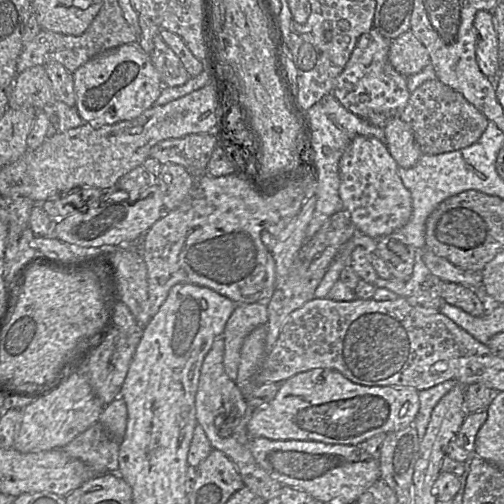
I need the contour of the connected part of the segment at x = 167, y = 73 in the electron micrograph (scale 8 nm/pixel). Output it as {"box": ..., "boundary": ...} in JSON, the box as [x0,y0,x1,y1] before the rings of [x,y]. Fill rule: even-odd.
{"box":[149,34,191,86],"boundary":[[[159,34],[153,39],[153,50],[149,56],[152,64],[159,72],[163,86],[182,86],[191,78],[181,60]]]}

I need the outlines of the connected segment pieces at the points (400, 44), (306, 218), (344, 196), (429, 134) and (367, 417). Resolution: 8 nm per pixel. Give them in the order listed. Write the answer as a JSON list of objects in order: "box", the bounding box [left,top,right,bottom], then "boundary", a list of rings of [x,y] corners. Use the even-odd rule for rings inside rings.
[{"box":[388,30,431,77],"boundary":[[[411,30],[391,41],[388,61],[405,77],[419,73],[431,63],[428,50]]]},{"box":[262,193,316,284],"boundary":[[[315,193],[303,203],[296,219],[278,237],[263,232],[262,241],[271,252],[275,261],[277,284],[288,274],[294,259],[306,242],[306,231],[316,206]]]},{"box":[339,136,412,239],"boundary":[[[357,136],[339,161],[340,198],[356,229],[379,239],[403,227],[412,214],[412,198],[398,174],[398,164],[385,143],[372,136]]]},{"box":[399,80,489,155],"boundary":[[[429,80],[410,94],[409,100],[399,114],[408,123],[422,154],[437,155],[460,150],[474,144],[486,130],[489,120],[464,96],[443,84]]]},{"box":[247,369,420,446],"boundary":[[[312,369],[296,374],[279,384],[279,390],[273,400],[252,410],[247,431],[251,438],[312,440],[357,446],[375,435],[389,434],[412,424],[420,407],[418,393],[418,390],[408,387],[363,386],[351,382],[336,370]]]}]

